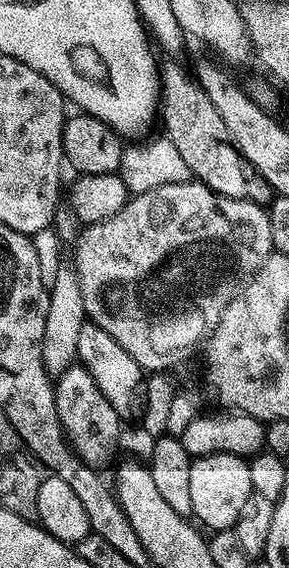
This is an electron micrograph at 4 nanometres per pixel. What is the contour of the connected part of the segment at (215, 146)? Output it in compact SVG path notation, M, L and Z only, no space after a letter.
M166 60L160 66L160 126L164 129L164 136L176 147L176 152L186 162L191 175L206 187L212 188L221 198L247 199L264 206L269 203L272 196L270 186L258 175L252 174L249 164L233 145L229 143L228 128L224 128L224 119L220 112L216 112L212 100L208 100L207 94L200 88L200 84L194 79L179 61Z

